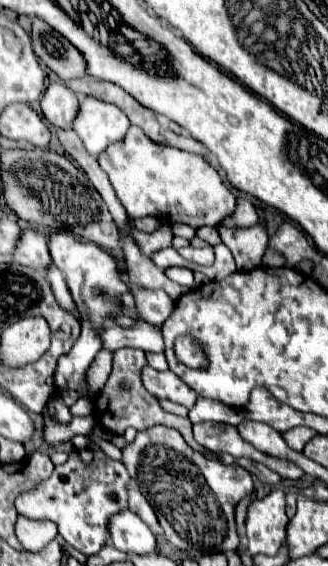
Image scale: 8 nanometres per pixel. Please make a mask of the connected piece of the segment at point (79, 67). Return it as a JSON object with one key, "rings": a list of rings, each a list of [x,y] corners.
{"rings":[[[34,18],[32,24],[32,46],[38,58],[64,82],[86,76],[86,60],[80,50],[40,18]]]}

